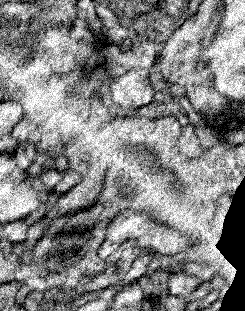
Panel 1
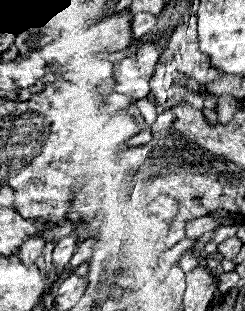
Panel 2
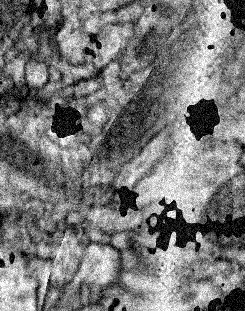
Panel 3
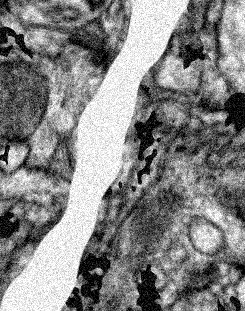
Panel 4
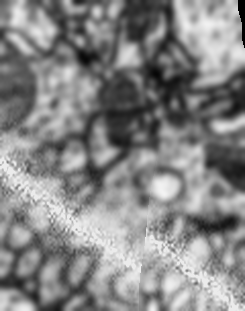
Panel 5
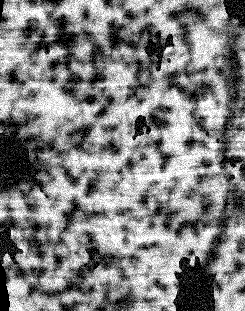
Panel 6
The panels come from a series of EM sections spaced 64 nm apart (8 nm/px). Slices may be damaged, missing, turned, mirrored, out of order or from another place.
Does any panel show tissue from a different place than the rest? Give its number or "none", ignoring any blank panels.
6

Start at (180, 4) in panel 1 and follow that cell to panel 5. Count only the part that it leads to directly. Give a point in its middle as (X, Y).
(115, 8)

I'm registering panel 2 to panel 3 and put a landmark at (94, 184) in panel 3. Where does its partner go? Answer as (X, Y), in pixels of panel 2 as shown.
(164, 121)

